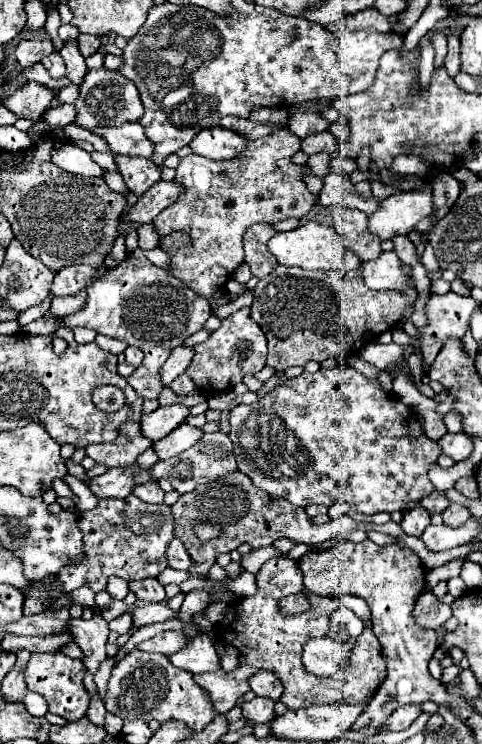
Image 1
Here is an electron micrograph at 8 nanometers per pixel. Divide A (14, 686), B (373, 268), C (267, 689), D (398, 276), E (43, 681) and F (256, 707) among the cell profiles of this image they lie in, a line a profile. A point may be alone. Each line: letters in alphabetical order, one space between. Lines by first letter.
A
B D
C
E
F

